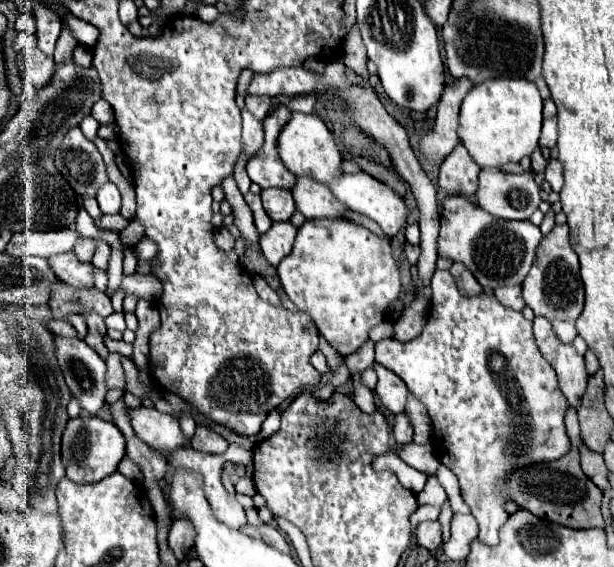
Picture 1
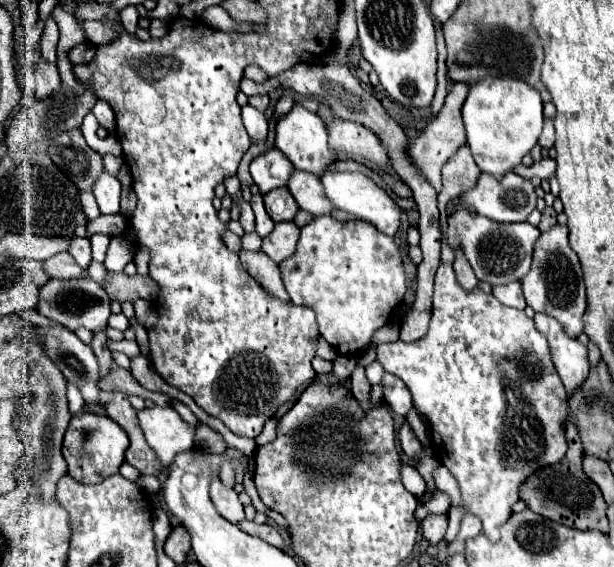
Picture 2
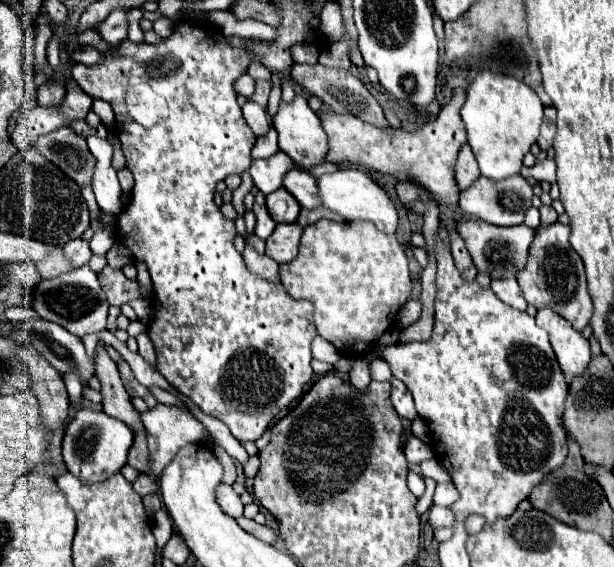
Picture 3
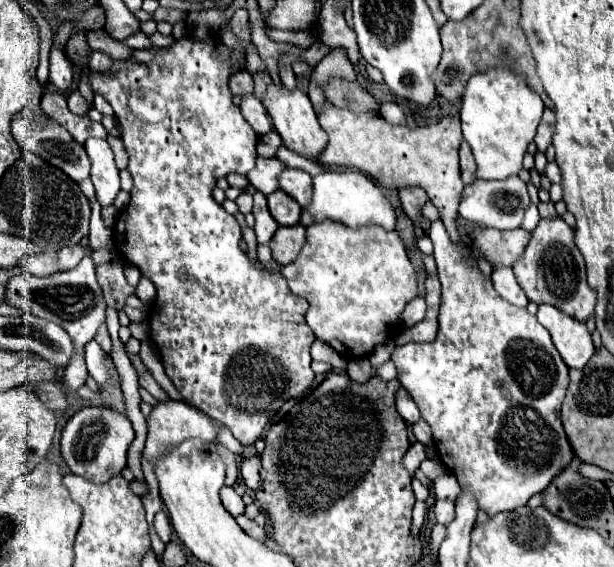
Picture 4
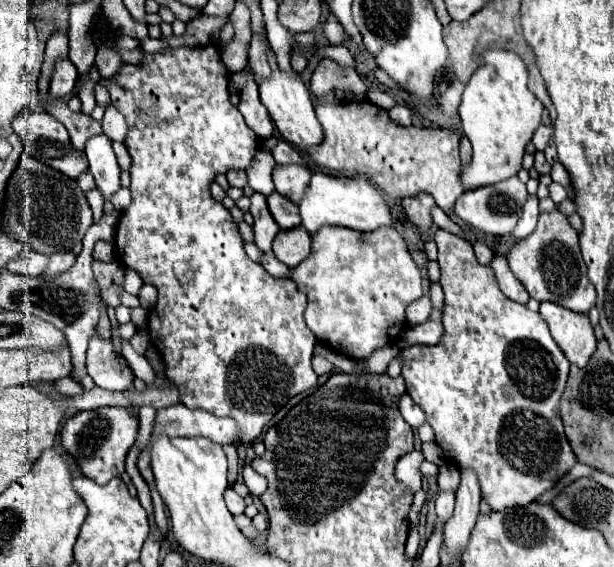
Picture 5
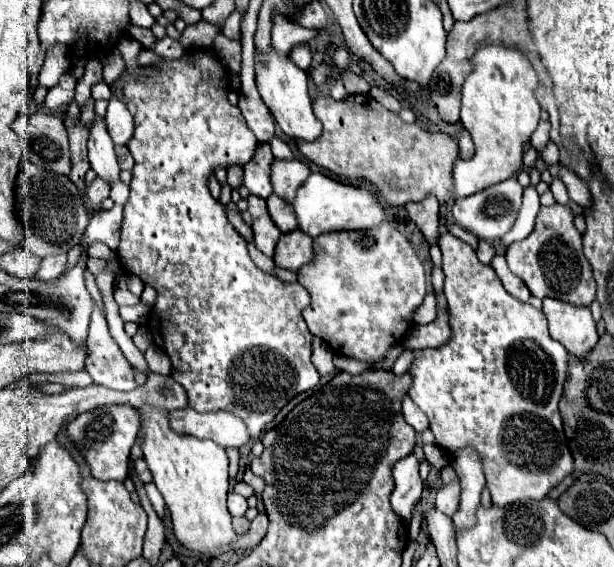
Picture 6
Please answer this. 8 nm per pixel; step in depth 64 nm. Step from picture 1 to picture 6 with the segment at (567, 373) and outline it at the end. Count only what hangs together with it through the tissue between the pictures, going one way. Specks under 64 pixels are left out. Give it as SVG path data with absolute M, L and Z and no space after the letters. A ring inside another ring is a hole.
M546 298L542 312L548 318L550 336L558 340L570 354L584 358L598 342L596 320L588 306L568 304L556 298Z

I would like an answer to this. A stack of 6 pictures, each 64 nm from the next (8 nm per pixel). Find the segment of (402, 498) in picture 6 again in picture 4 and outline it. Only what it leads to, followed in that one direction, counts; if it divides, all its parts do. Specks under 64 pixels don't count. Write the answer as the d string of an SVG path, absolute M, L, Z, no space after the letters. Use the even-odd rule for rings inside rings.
M420 442L412 444L412 448L406 452L406 456L404 456L404 460L402 460L402 466L404 466L404 470L410 474L410 478L414 478L416 470L420 468L420 462L422 462L424 458L426 458L426 448L424 448Z

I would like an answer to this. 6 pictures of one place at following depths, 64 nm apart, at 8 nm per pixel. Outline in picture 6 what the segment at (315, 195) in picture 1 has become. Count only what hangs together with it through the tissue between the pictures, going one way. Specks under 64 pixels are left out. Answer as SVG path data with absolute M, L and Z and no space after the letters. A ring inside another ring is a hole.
M274 158L272 166L270 166L274 194L278 194L286 202L292 202L296 196L296 190L308 178L308 174L310 174L310 168L302 160L278 160L278 158Z

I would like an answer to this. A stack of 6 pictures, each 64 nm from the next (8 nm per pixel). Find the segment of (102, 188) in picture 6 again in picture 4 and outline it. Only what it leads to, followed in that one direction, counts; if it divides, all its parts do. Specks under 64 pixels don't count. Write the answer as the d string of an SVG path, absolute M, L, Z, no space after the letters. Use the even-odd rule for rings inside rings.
M96 198L90 204L92 204L92 220L90 220L90 236L88 238L90 238L90 246L96 250L100 246L112 244L114 240L112 240L112 230L106 228L102 222L102 216L100 216L102 206L98 204Z

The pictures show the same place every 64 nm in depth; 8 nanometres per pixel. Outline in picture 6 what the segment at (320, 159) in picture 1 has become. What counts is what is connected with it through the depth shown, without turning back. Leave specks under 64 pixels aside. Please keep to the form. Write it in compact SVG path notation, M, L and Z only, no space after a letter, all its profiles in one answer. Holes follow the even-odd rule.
M272 46L258 50L254 58L254 68L256 68L256 86L266 102L266 106L272 110L272 116L276 118L278 126L292 138L302 138L302 140L314 140L322 132L322 124L316 120L312 114L312 102L308 96L308 76L304 70L300 70L290 56L278 54Z

